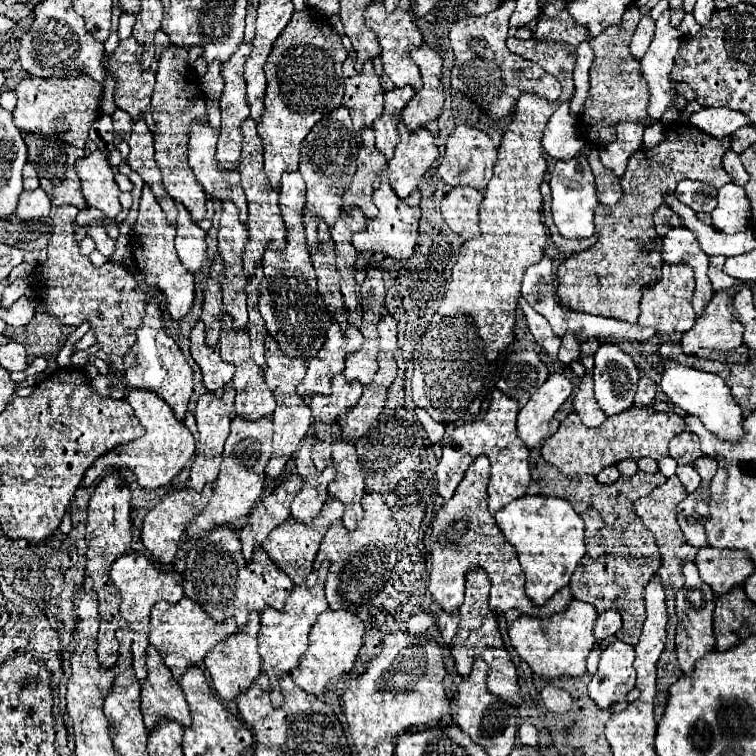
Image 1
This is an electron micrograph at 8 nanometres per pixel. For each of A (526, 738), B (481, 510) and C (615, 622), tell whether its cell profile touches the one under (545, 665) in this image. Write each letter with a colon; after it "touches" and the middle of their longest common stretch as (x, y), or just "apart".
A: apart
B: touches (532, 616)
C: touches (593, 627)

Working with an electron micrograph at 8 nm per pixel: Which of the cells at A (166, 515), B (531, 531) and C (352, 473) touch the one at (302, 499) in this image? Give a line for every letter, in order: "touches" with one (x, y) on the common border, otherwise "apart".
A: apart
B: apart
C: touches (332, 478)

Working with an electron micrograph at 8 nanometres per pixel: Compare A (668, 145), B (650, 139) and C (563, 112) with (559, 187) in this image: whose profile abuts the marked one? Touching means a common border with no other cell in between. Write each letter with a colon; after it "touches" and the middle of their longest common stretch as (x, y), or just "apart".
A: touches (594, 218)
B: apart
C: touches (568, 160)

